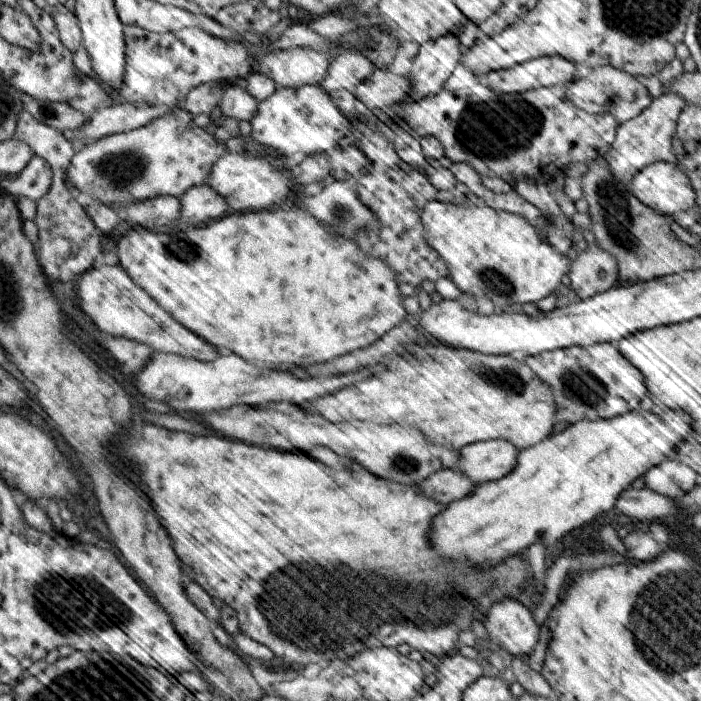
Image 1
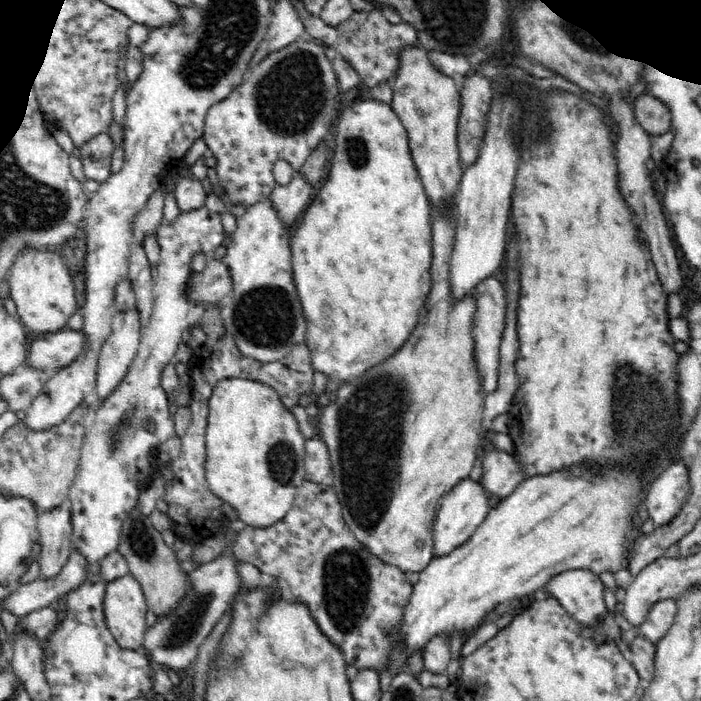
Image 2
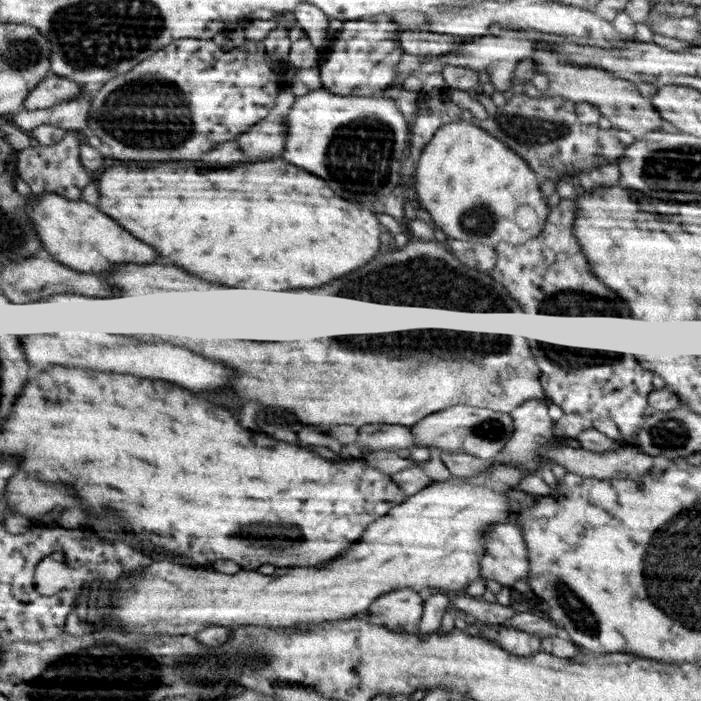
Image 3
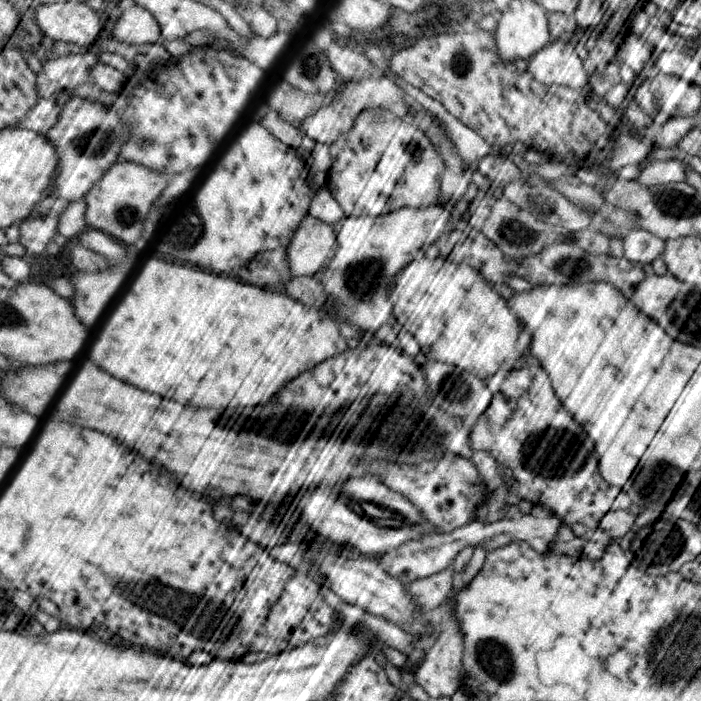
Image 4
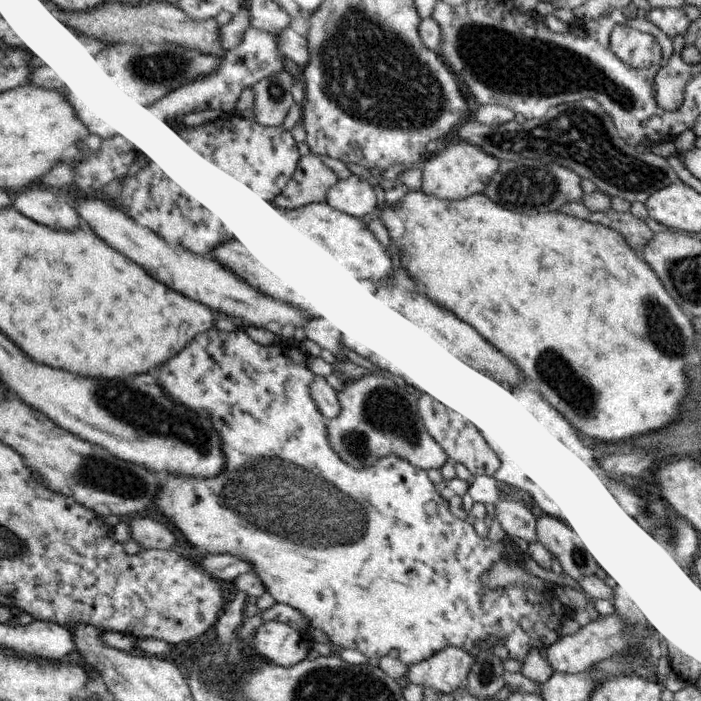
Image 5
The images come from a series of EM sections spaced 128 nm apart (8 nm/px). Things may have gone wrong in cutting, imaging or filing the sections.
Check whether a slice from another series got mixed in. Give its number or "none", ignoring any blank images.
none

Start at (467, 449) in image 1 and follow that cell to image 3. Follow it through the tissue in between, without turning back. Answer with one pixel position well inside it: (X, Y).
(461, 429)

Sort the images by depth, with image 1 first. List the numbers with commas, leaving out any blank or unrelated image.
1, 2, 3, 4, 5

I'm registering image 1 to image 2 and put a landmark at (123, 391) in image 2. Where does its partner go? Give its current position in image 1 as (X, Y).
(465, 110)

